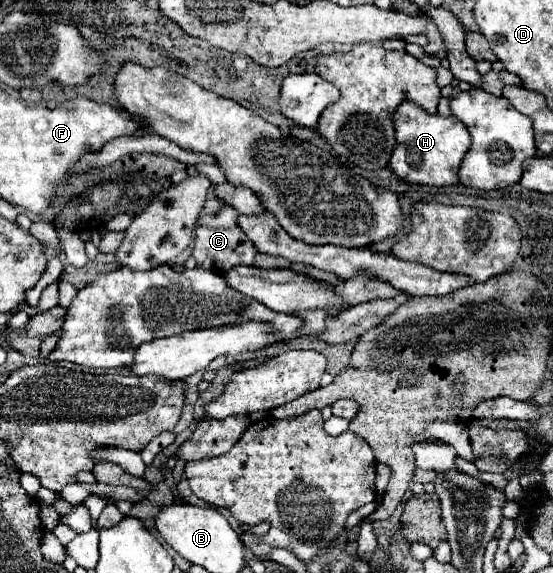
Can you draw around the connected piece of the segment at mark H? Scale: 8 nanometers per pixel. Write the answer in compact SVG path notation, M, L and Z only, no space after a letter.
M401 103L395 111L395 131L397 143L389 165L401 179L429 187L445 187L459 183L459 165L471 147L471 137L457 117L429 115L413 103Z

